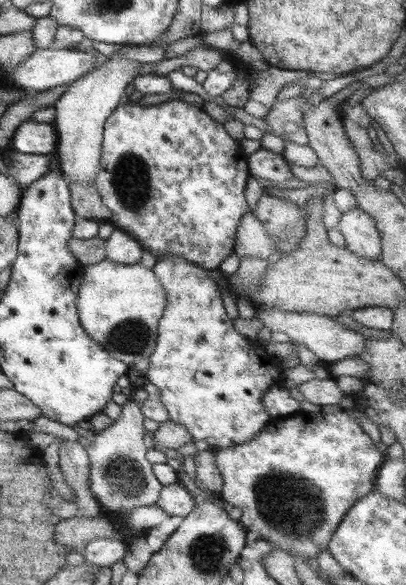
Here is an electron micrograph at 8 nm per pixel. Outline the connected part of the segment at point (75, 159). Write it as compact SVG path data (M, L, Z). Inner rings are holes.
M120 55L112 56L103 66L95 67L91 72L71 82L63 96L55 102L53 126L57 133L56 154L63 178L69 183L83 182L95 185L101 161L105 122L115 108L126 100L125 88L137 75L141 75L139 67L139 62L125 59Z

